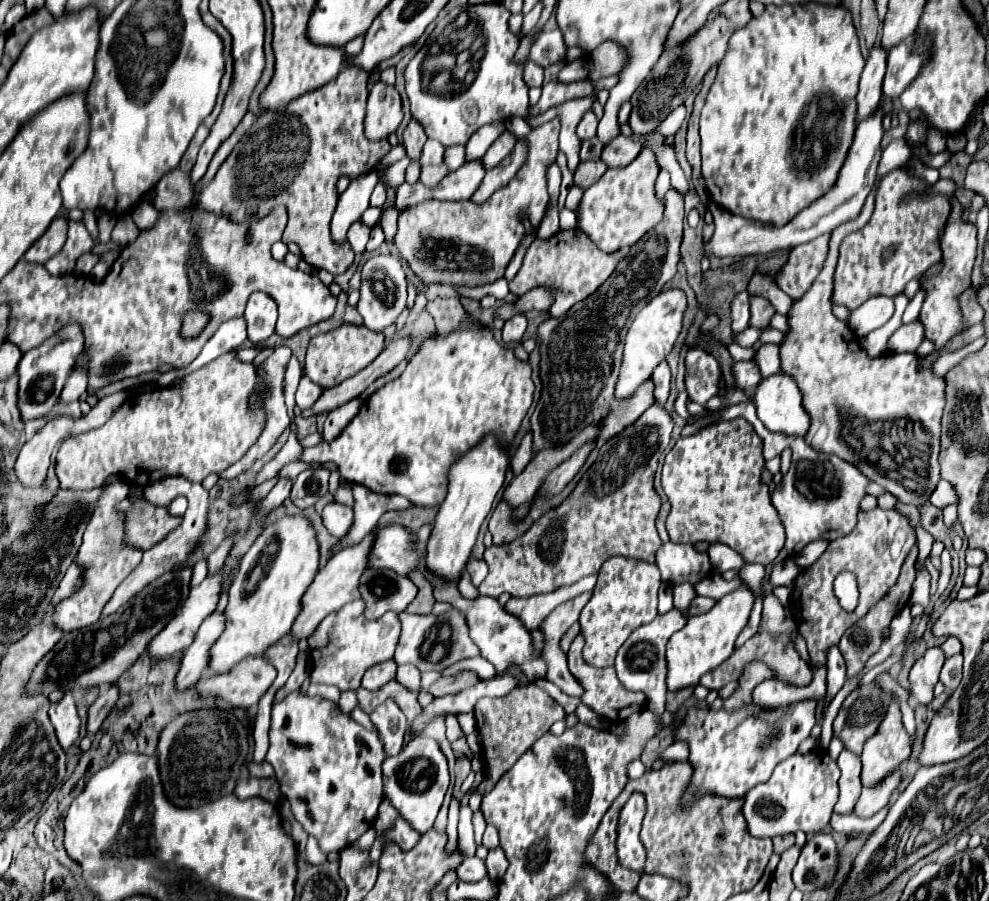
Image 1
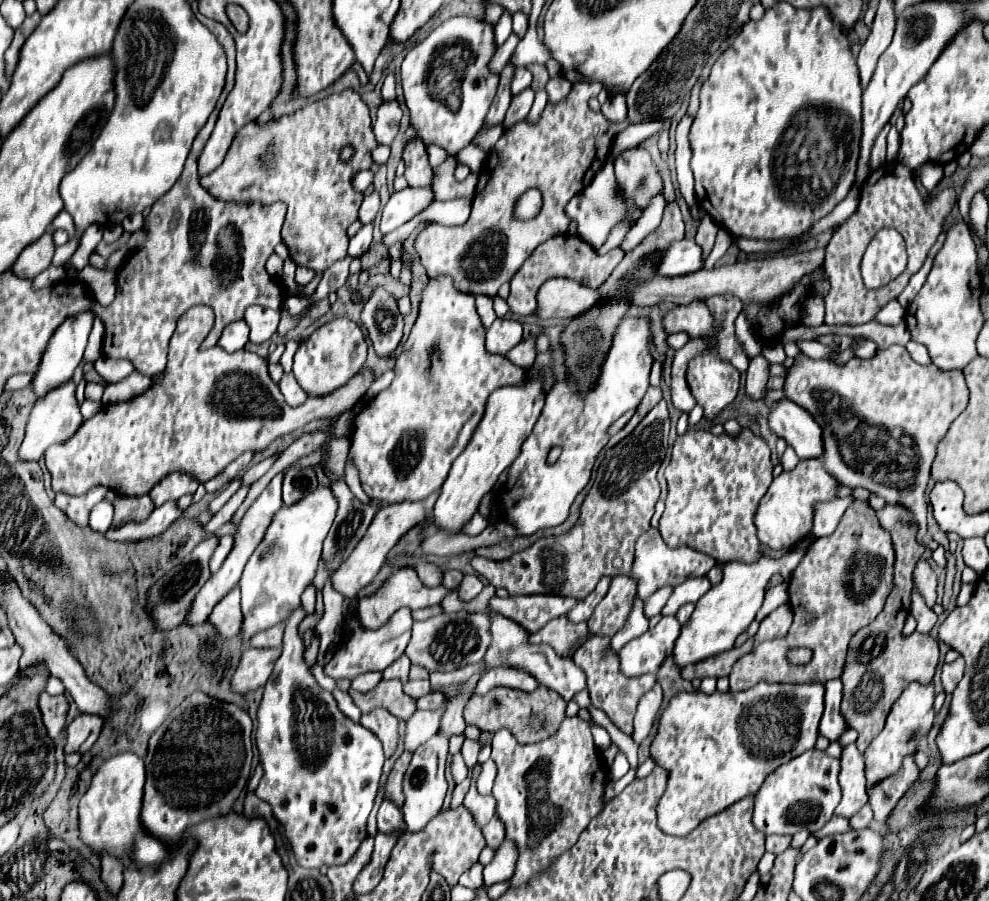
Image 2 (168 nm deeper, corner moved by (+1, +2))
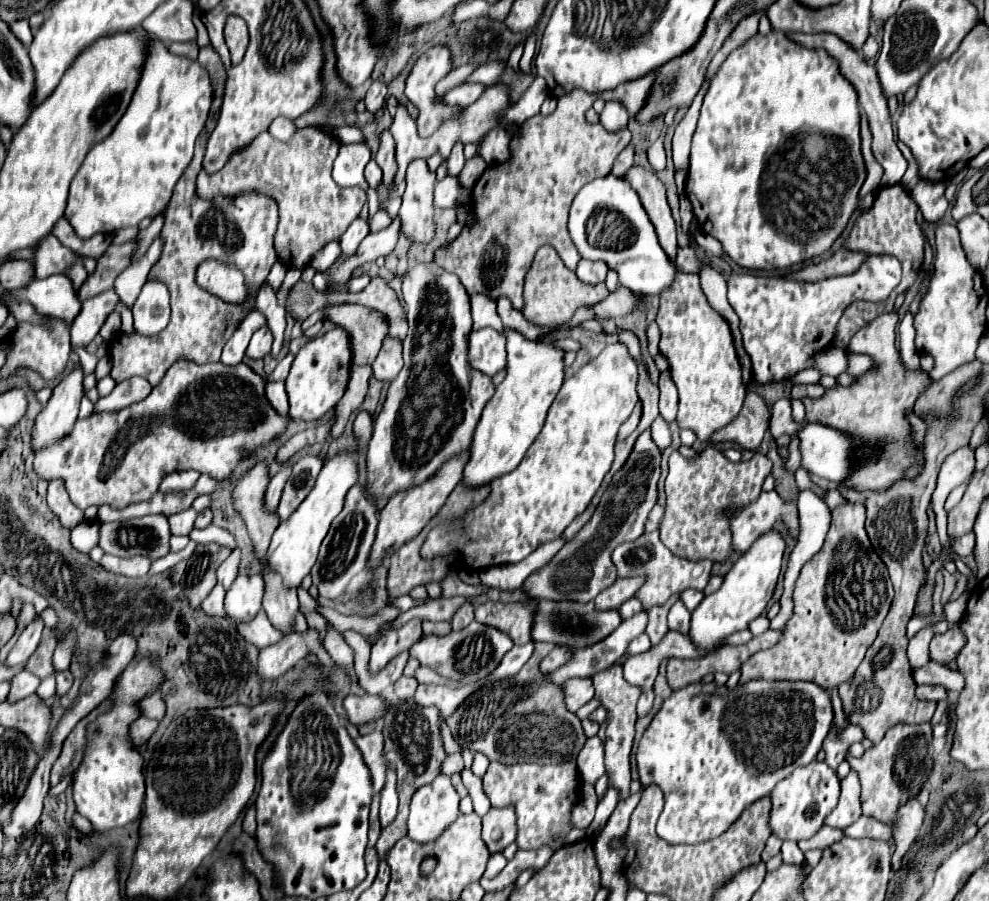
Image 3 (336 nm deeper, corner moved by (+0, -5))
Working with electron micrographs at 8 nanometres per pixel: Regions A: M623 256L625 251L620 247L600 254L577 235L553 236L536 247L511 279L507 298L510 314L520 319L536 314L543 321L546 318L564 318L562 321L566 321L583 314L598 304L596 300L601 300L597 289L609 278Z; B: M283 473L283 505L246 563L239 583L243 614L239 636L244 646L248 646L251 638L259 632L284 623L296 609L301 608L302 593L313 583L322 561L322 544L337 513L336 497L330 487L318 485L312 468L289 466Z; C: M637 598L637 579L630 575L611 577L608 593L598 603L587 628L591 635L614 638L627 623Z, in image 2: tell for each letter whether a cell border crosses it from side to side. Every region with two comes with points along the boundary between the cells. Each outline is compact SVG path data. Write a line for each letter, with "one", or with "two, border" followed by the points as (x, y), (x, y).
A: two, border (596, 289), (585, 286), (571, 278), (553, 276), (536, 292), (535, 313)
B: two, border (319, 486), (316, 486), (299, 500), (289, 505), (283, 505)
C: one

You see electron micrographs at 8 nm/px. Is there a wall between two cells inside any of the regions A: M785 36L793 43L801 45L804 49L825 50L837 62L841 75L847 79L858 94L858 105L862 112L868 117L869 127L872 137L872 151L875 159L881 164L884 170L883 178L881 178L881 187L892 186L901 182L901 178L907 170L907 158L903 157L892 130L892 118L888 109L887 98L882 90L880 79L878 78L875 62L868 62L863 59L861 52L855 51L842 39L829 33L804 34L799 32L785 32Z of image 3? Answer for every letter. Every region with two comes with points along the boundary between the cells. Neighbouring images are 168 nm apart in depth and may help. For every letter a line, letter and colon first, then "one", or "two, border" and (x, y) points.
A: one

